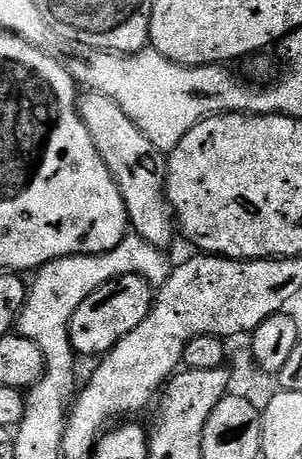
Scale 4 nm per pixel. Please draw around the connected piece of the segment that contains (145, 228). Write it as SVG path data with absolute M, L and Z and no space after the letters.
M97 92L87 95L87 98L85 95L79 101L78 112L124 196L133 233L148 240L148 244L170 248L179 228L174 210L166 198L167 155L158 150L156 144L152 144L152 140L148 140L148 136L144 136L144 132L140 132L132 120L128 120L128 116L124 116L124 108L120 108L116 100Z

